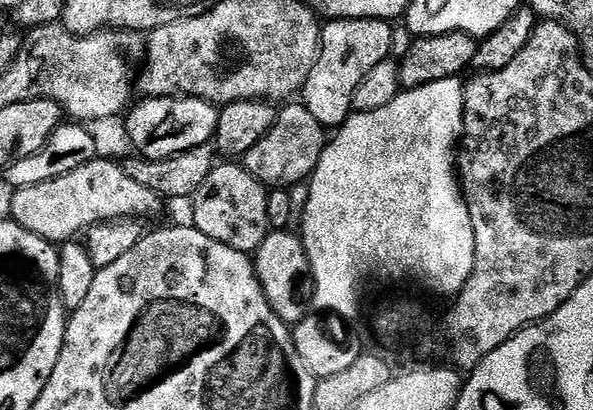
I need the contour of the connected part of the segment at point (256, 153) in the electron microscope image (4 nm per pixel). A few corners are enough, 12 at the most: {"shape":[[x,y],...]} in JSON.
{"shape":[[289,103],[243,164],[266,189],[308,182],[326,126]]}

